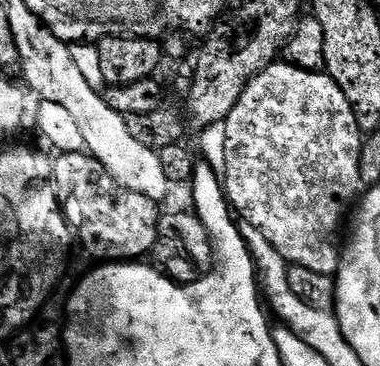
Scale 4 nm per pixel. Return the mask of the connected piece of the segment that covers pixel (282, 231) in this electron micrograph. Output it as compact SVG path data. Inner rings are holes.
M278 61L260 71L249 82L247 89L243 89L243 97L239 97L239 105L235 105L235 109L231 109L224 124L227 129L227 157L223 172L223 186L225 196L229 199L229 206L244 222L255 225L255 229L259 229L259 233L263 233L263 237L267 237L267 241L271 241L271 245L275 245L275 249L285 258L287 264L303 269L312 269L315 273L323 273L330 277L336 276L337 270L341 267L341 252L343 250L343 235L341 239L337 230L341 227L341 218L344 217L345 210L349 206L351 206L350 208L354 206L355 200L363 191L363 184L359 177L359 153L363 142L363 132L355 121L351 101L347 101L343 89L339 89L337 82L327 73L305 71L284 61Z

